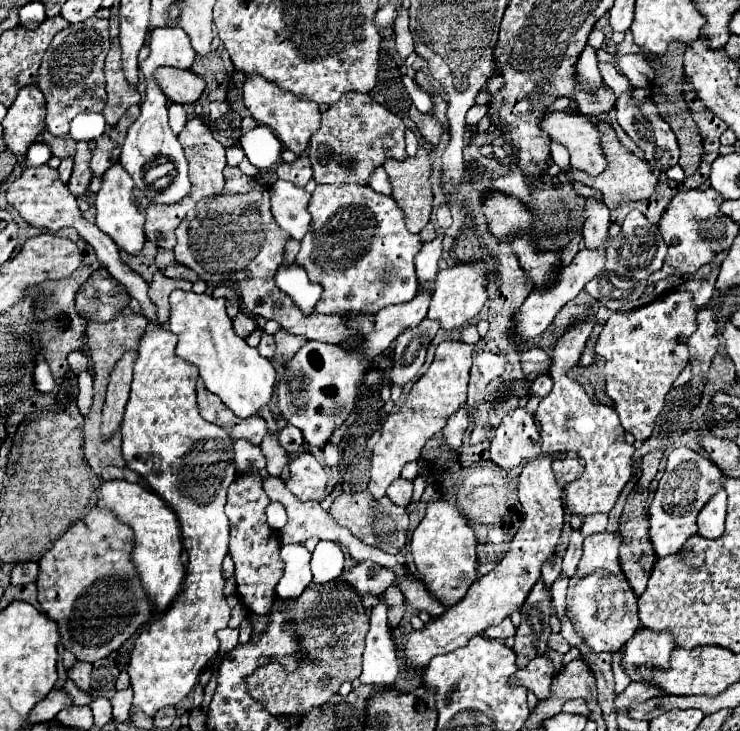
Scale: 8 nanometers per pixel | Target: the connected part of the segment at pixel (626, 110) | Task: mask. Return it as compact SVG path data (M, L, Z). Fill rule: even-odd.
M634 90L632 96L626 96L622 94L618 100L616 100L616 120L618 124L624 128L624 132L638 144L638 148L644 152L644 160L650 164L650 168L654 172L666 172L668 168L676 166L678 164L678 156L680 156L680 150L678 150L678 142L676 142L676 136L674 132L670 130L670 126L660 118L658 110L656 110L656 104L652 102L652 96L650 96L650 90Z

